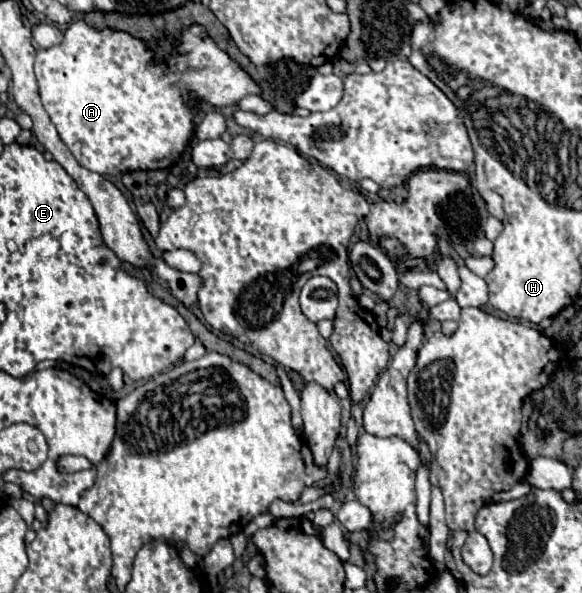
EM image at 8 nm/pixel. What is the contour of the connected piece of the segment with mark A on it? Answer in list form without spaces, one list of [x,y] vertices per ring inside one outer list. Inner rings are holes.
[[[72,21],[68,25],[68,29],[64,31],[64,39],[60,45],[56,47],[50,47],[50,49],[44,49],[44,51],[38,51],[36,53],[36,79],[38,79],[38,85],[40,85],[40,97],[42,97],[42,103],[44,103],[44,109],[46,113],[50,115],[52,123],[56,125],[58,129],[58,135],[60,139],[66,143],[66,147],[72,151],[72,155],[76,157],[76,161],[94,171],[94,173],[100,173],[100,175],[124,175],[124,173],[130,173],[130,171],[154,171],[154,169],[168,169],[172,167],[180,155],[184,153],[186,145],[190,143],[192,135],[194,135],[194,109],[188,107],[188,103],[192,99],[198,101],[198,105],[210,105],[210,107],[232,107],[232,105],[238,105],[240,99],[244,99],[246,95],[262,95],[262,89],[260,85],[224,51],[220,49],[214,39],[208,35],[208,31],[198,25],[198,23],[192,23],[188,25],[180,37],[178,37],[178,43],[172,47],[172,51],[168,53],[166,59],[160,59],[160,55],[156,53],[158,49],[158,43],[148,43],[144,39],[138,39],[138,37],[132,37],[130,33],[126,31],[116,31],[116,29],[94,29],[90,27],[88,23],[84,21]]]

